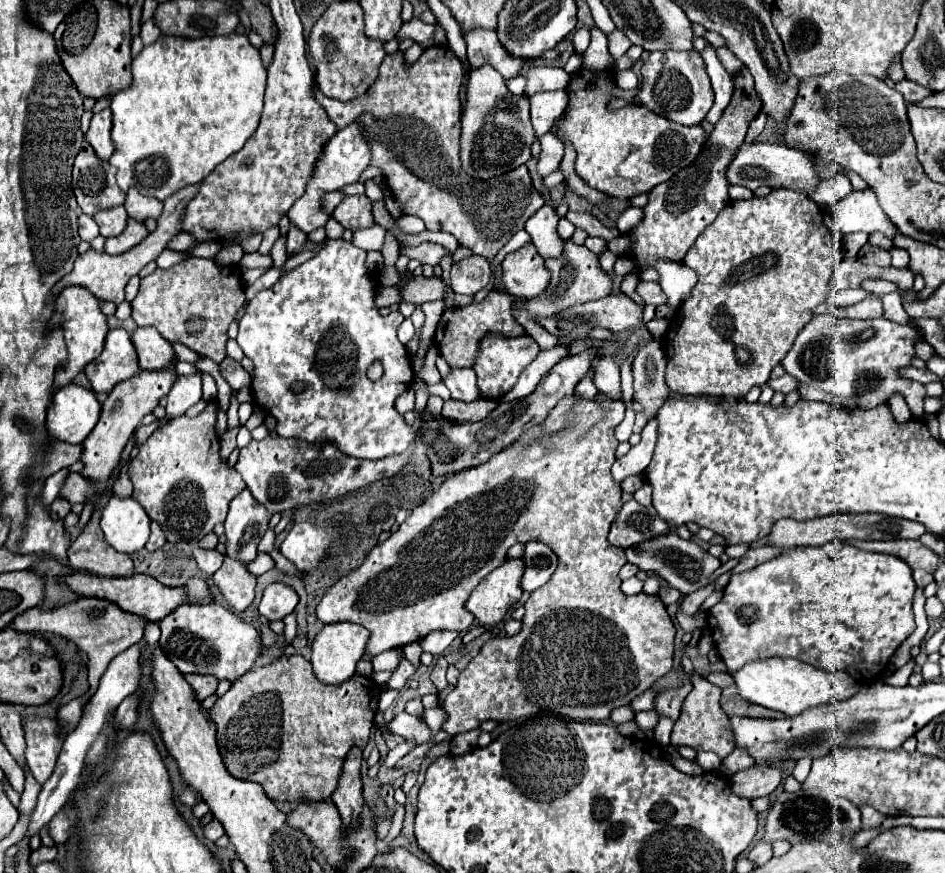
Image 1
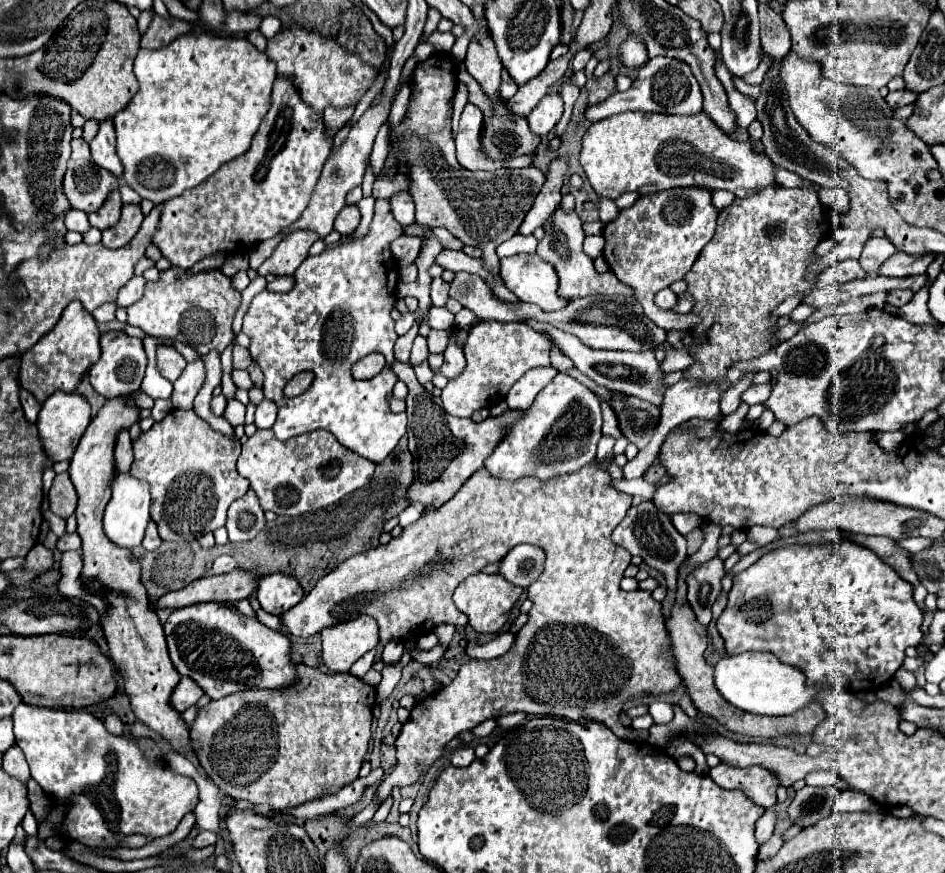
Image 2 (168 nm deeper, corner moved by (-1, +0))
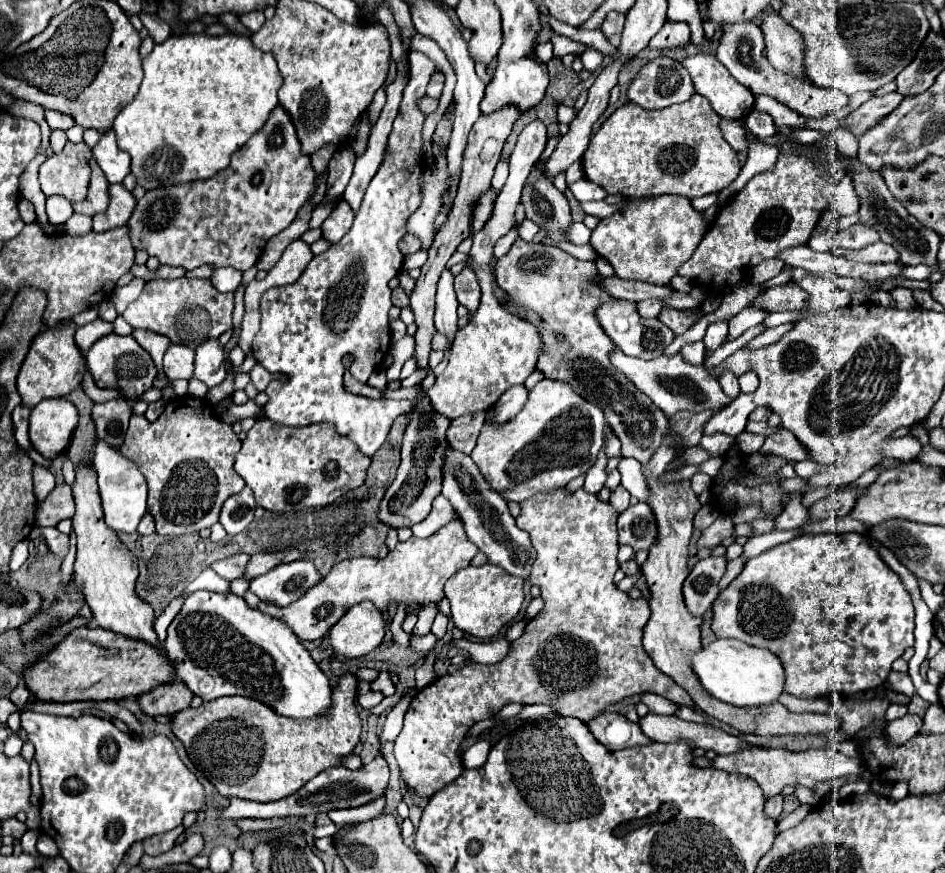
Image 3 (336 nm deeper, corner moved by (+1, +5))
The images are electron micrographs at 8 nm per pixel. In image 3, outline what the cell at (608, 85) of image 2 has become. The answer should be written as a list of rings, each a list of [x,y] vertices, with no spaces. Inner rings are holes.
[[[554,32],[550,37],[553,44],[553,54],[555,57],[562,58],[565,54],[582,54],[588,46],[571,40],[569,37]]]

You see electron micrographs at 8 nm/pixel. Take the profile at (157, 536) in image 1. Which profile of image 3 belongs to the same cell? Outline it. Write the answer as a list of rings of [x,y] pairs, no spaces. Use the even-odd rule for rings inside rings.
[[[151,514],[143,516],[141,524],[137,526],[137,532],[139,532],[139,536],[151,536],[151,534],[155,534],[155,522],[153,522]]]

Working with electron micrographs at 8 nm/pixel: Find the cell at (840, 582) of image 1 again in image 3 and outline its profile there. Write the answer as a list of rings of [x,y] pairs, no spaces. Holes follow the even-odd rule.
[[[825,532],[825,534],[797,536],[789,542],[779,544],[779,546],[755,556],[753,560],[749,560],[743,566],[743,572],[715,600],[711,628],[717,634],[717,638],[735,638],[735,640],[743,640],[745,644],[771,650],[781,660],[781,664],[785,668],[785,674],[787,674],[785,692],[789,692],[793,696],[799,696],[799,698],[817,698],[817,696],[833,696],[833,694],[851,696],[851,694],[867,692],[867,690],[873,690],[873,688],[881,686],[885,682],[887,674],[891,672],[891,664],[903,654],[905,648],[913,646],[913,628],[915,628],[913,618],[915,618],[915,612],[913,612],[911,596],[905,590],[901,578],[881,560],[877,550],[869,544],[869,540],[863,534],[857,534],[857,532],[849,532],[849,534]]]

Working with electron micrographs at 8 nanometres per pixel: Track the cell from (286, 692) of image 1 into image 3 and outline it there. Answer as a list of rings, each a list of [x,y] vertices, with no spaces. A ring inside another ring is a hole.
[[[347,672],[331,690],[331,708],[317,718],[285,718],[253,698],[217,698],[199,708],[185,708],[173,716],[173,734],[183,742],[191,762],[225,798],[243,798],[255,802],[275,802],[297,792],[309,778],[331,766],[343,766],[343,758],[353,754],[361,736],[361,718],[357,714],[357,678]]]

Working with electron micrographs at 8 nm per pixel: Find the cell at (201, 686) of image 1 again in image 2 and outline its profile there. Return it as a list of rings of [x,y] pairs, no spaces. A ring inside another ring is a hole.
[[[181,677],[181,681],[177,683],[177,687],[169,699],[169,705],[173,709],[177,709],[179,713],[183,713],[187,707],[195,705],[201,697],[203,697],[203,691],[199,691],[199,685],[193,679]]]

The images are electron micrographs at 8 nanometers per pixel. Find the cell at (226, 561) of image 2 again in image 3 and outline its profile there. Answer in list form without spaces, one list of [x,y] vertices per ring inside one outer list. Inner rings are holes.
[[[233,554],[229,558],[223,558],[223,560],[217,560],[211,564],[211,568],[225,580],[235,580],[235,578],[241,578],[243,576],[243,570],[245,570],[245,564],[247,564],[249,556],[247,554]]]

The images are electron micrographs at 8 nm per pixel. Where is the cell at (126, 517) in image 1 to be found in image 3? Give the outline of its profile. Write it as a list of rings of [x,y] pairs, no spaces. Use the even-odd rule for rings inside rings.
[[[105,442],[95,444],[93,468],[97,472],[97,484],[99,484],[99,494],[103,500],[103,512],[105,512],[107,526],[115,532],[133,534],[143,514],[147,512],[147,482],[143,474],[137,470],[137,466],[131,460],[127,460],[119,450],[107,446]]]

